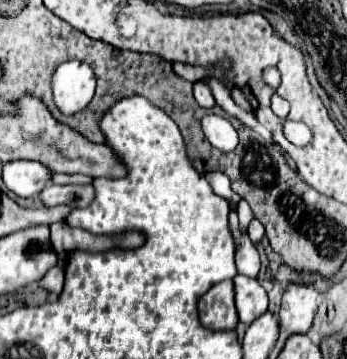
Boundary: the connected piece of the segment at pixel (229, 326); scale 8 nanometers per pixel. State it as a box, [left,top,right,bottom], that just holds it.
[198,281,238,331]

